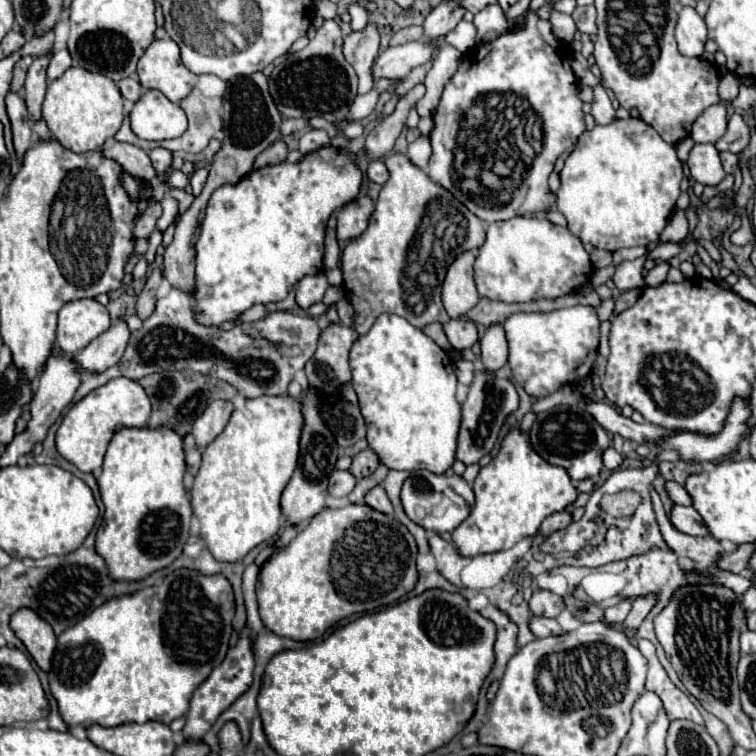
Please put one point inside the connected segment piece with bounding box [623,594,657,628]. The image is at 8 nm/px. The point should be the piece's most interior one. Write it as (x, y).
(642, 606)

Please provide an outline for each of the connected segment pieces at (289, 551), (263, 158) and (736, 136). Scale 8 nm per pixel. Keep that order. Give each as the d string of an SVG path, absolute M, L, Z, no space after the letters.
M347 504L339 510L321 510L315 514L287 546L279 548L259 572L257 582L257 602L259 616L271 632L277 636L285 636L291 640L313 640L323 636L333 624L351 614L359 612L377 612L379 608L387 608L393 602L401 600L409 594L417 584L417 544L411 532L399 524L399 520L383 516L365 504Z
M277 140L271 148L263 150L263 152L255 158L253 170L259 170L259 168L263 168L263 166L267 166L267 164L279 164L279 162L285 160L285 156L287 156L287 146L285 146L283 140Z
M733 114L729 118L727 132L717 140L715 148L739 154L747 144L749 144L749 126L745 124L745 120L739 114Z

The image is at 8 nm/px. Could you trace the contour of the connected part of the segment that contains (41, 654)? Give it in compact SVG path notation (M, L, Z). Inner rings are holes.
M21 608L11 618L11 628L25 644L37 666L47 672L55 652L55 634L51 632L51 626L45 620L39 620L39 616L35 616L29 608Z

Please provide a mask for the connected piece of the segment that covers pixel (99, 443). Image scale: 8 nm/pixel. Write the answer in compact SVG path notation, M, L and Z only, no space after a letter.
M113 378L105 386L89 392L83 400L71 406L55 434L57 452L65 460L75 464L81 472L97 472L103 464L103 456L113 434L121 428L145 428L149 414L151 404L143 388L135 380Z

